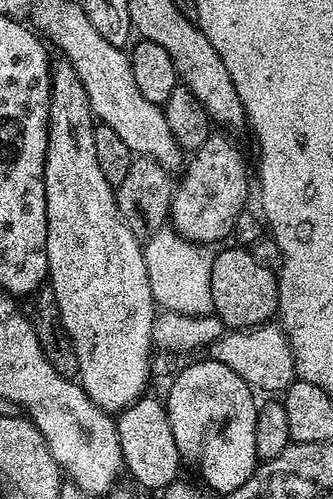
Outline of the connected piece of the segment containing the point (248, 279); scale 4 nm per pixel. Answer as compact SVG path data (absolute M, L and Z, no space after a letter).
M247 247L224 248L216 252L214 266L210 270L210 294L214 298L212 311L221 321L223 327L228 330L241 328L256 328L259 324L267 324L277 315L280 306L280 285L277 273L270 271Z

